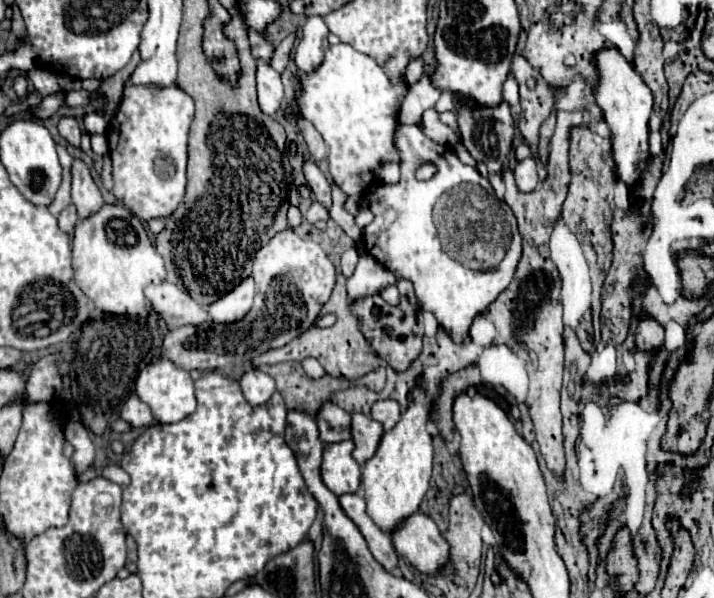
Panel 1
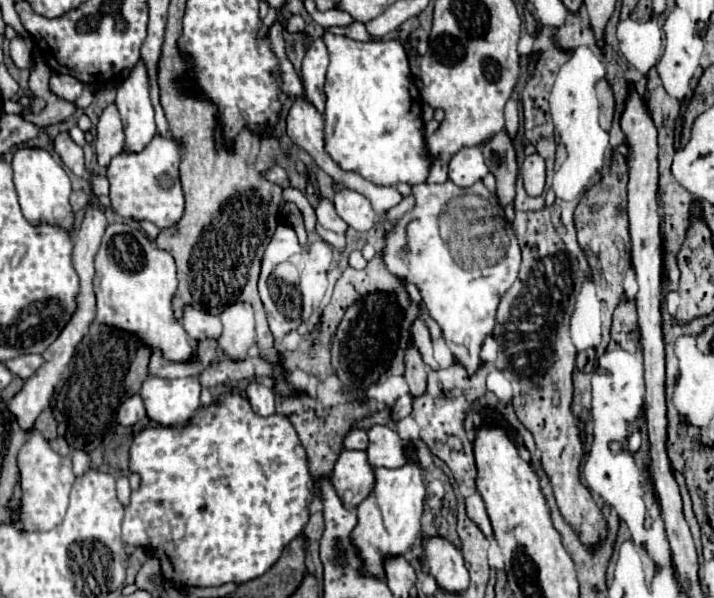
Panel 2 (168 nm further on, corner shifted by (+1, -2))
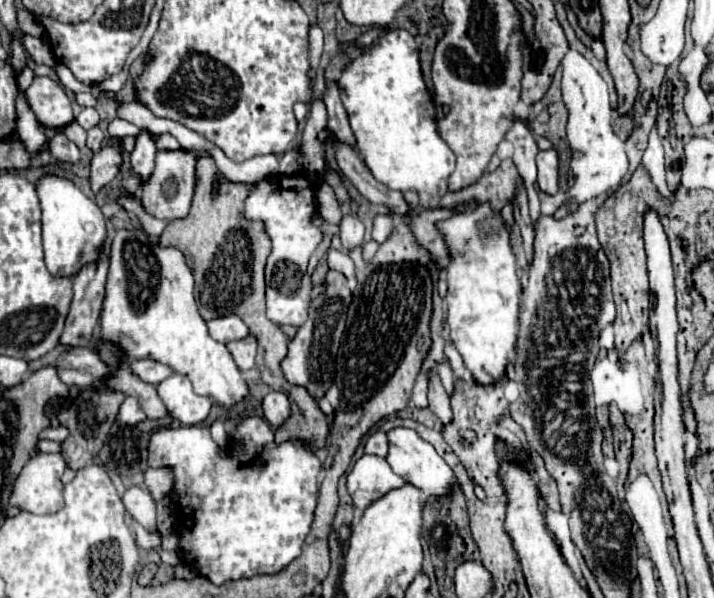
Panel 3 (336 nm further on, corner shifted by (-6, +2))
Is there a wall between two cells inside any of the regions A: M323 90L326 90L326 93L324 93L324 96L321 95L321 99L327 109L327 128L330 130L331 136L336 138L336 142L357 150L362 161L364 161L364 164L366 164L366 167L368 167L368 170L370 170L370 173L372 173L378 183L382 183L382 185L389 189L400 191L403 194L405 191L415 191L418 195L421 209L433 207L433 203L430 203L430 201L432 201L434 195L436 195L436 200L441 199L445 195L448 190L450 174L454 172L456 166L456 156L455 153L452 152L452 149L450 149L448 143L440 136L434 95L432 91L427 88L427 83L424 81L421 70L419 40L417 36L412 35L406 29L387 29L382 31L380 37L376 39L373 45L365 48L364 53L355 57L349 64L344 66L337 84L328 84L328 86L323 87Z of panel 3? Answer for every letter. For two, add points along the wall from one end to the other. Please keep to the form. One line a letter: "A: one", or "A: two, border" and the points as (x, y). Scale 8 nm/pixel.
A: two, border (337, 83), (341, 103), (346, 111), (355, 137), (355, 148)

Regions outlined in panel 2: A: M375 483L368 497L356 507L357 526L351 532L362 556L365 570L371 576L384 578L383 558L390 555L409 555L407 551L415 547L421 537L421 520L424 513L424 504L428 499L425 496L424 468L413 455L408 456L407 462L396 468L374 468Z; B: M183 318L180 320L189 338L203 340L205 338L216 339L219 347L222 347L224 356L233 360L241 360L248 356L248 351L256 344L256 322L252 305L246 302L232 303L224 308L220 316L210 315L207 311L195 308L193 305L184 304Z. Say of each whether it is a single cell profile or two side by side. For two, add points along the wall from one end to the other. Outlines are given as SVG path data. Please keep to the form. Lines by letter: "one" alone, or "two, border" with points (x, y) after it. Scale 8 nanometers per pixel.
A: one
B: two, border (220, 316), (221, 330), (217, 340)

